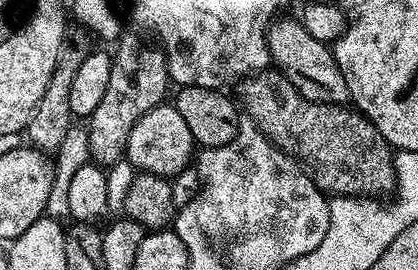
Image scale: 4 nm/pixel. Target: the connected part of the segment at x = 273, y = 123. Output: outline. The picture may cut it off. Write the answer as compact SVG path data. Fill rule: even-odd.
M277 69L247 78L241 87L249 118L280 150L316 173L320 190L331 196L355 197L382 197L378 195L395 190L398 182L395 152L365 115L341 103L303 99Z

